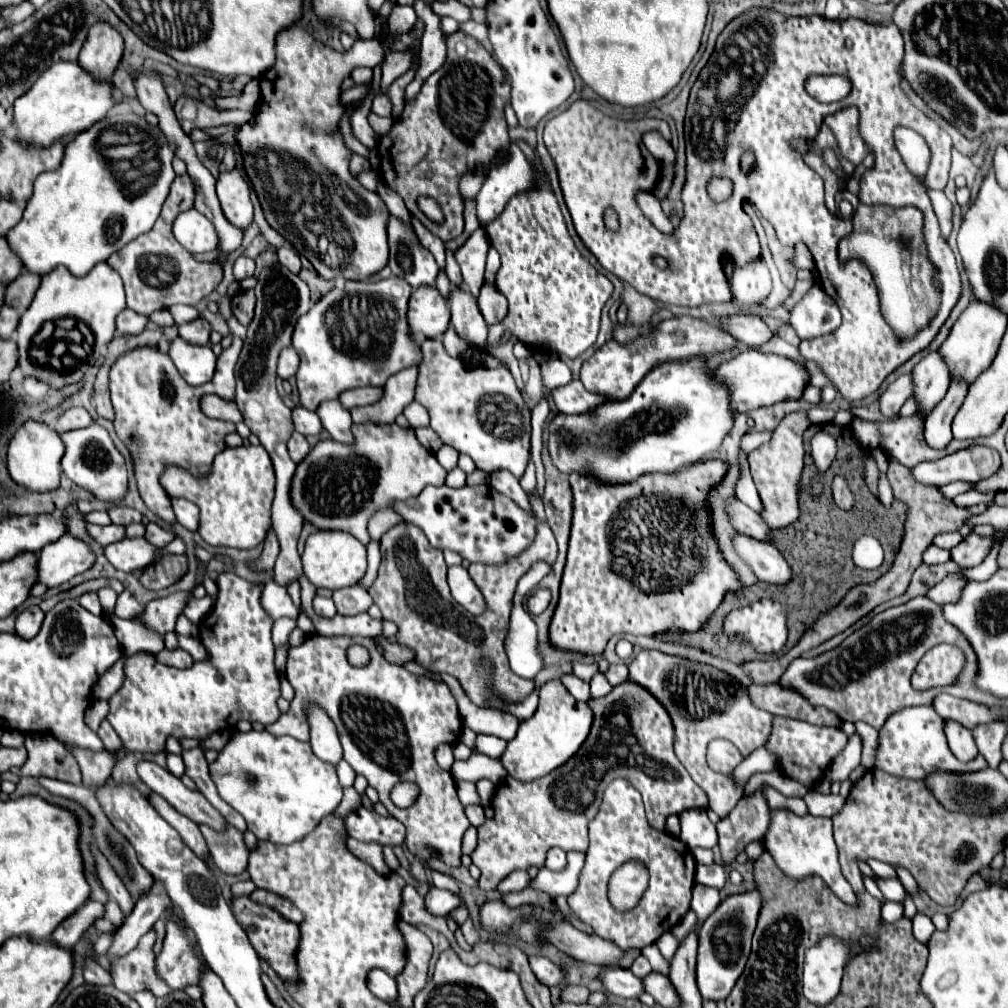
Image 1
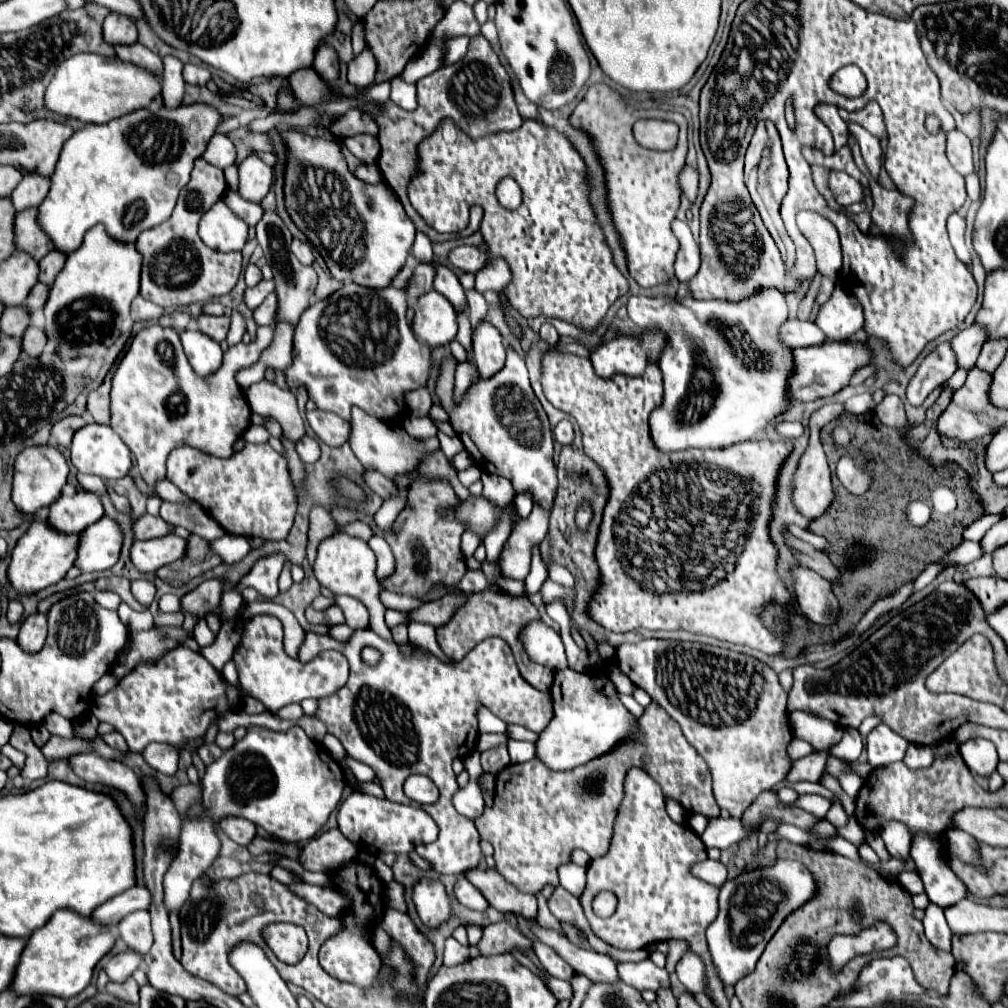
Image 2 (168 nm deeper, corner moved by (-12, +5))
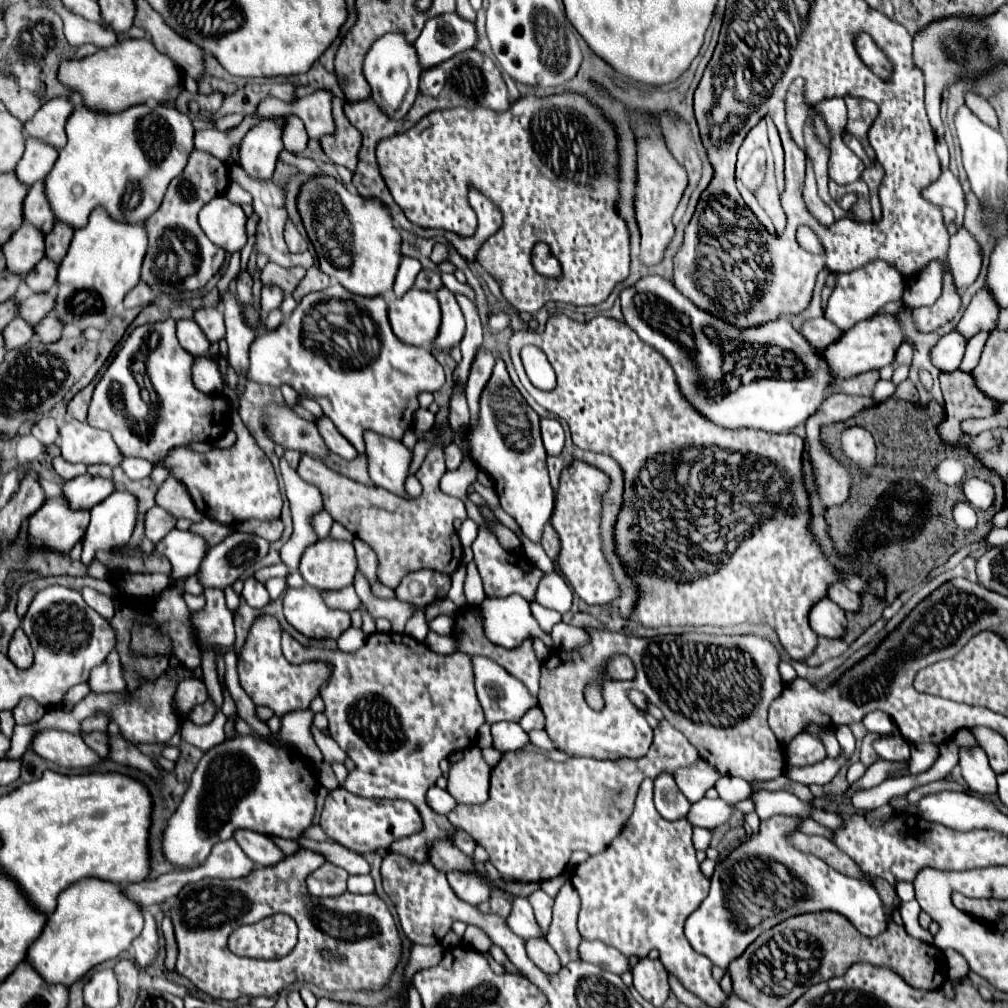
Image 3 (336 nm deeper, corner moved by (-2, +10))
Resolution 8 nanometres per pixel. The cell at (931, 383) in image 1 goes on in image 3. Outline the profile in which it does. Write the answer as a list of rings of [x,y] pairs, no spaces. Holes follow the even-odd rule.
[[[983,288],[973,296],[971,304],[963,312],[963,318],[957,324],[957,332],[965,340],[969,340],[981,330],[995,330],[997,314],[999,314],[999,306],[995,304],[995,300],[991,300],[991,294]]]

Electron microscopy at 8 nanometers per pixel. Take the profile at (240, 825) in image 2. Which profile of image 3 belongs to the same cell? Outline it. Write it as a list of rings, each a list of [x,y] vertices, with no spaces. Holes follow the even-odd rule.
[[[245,828],[235,830],[233,838],[239,842],[239,846],[243,848],[243,852],[257,864],[257,866],[271,866],[277,864],[279,860],[283,860],[283,852],[273,844],[273,840],[265,834],[259,832],[251,832]]]

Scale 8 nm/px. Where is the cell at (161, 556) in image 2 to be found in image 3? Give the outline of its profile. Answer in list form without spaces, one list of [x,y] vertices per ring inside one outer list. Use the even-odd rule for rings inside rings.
[[[171,530],[163,540],[155,544],[155,552],[169,558],[173,564],[173,576],[171,578],[185,578],[193,576],[199,570],[201,560],[205,558],[207,546],[205,540],[193,532],[181,532]]]

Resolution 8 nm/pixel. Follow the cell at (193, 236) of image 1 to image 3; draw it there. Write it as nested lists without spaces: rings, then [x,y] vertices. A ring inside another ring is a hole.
[[[225,196],[213,198],[205,208],[199,212],[199,226],[205,232],[205,236],[213,236],[211,242],[221,246],[225,252],[233,254],[241,250],[247,242],[245,236],[245,214],[241,206],[235,206],[225,200]]]

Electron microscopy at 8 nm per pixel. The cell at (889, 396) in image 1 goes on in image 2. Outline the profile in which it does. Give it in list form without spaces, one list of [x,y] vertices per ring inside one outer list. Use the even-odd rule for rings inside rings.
[[[941,343],[931,355],[925,357],[919,371],[907,387],[907,399],[911,405],[921,405],[923,399],[939,385],[943,385],[957,371],[957,357],[949,343]]]

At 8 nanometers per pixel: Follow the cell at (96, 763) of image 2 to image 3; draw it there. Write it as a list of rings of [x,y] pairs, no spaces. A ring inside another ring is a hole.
[[[61,730],[39,732],[39,738],[33,740],[33,750],[63,768],[91,768],[101,764],[99,754],[85,744],[81,734]]]

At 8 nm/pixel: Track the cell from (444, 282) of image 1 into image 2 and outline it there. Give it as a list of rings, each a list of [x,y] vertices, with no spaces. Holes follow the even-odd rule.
[[[461,313],[459,315],[459,333],[457,333],[457,341],[467,349],[467,361],[471,361],[471,323],[469,323],[469,317],[467,313]]]

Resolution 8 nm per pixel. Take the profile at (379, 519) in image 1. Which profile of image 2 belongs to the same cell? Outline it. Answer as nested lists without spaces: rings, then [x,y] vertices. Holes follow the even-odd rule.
[[[355,521],[355,523],[349,523],[343,527],[343,533],[351,535],[351,537],[357,537],[357,539],[363,539],[363,541],[369,541],[373,537],[371,533],[371,527],[361,523],[361,521]]]

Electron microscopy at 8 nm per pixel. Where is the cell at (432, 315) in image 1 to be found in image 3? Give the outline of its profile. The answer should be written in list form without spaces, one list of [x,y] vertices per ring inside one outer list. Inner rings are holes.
[[[411,288],[403,298],[389,302],[389,320],[399,340],[413,346],[431,346],[441,326],[439,302],[435,294]]]

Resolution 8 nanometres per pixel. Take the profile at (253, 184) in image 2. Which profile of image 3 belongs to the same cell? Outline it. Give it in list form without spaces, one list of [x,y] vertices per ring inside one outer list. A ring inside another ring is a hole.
[[[281,118],[263,120],[245,134],[239,146],[239,166],[251,178],[269,180],[281,148]]]

